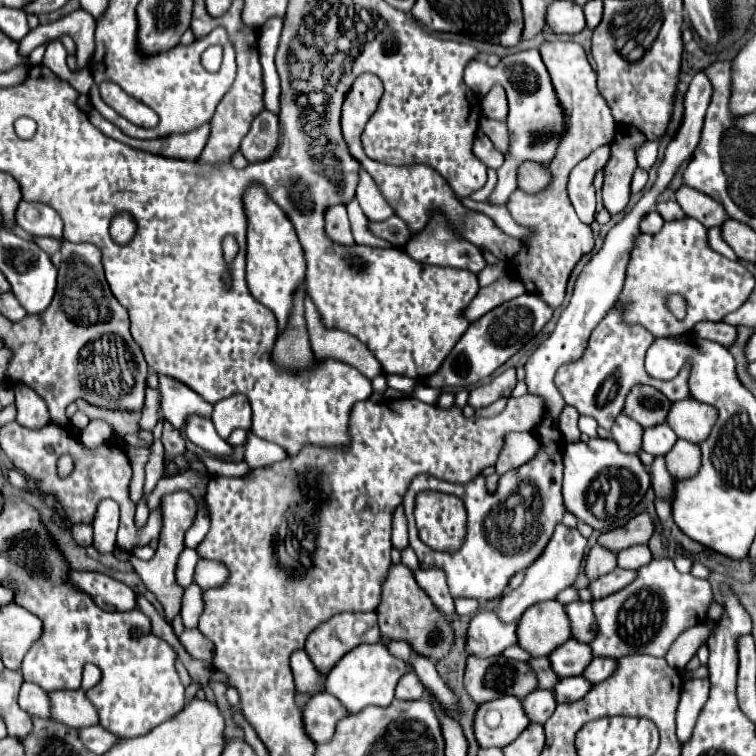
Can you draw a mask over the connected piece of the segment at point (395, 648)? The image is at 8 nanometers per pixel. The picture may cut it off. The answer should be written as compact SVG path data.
M389 640L388 650L393 656L404 661L408 661L412 655L410 645L402 640Z

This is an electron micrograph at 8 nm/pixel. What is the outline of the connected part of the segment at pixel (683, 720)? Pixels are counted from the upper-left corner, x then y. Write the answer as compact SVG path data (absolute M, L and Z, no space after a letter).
M708 678L704 680L690 680L682 684L682 694L680 694L680 704L676 712L676 726L678 726L678 740L684 744L692 736L692 728L696 724L698 712L708 700L708 690L710 682Z

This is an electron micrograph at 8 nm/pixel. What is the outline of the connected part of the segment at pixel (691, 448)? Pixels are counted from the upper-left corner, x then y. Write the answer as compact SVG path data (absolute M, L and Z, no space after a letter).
M678 440L666 456L666 470L674 480L694 476L696 470L700 470L700 446Z

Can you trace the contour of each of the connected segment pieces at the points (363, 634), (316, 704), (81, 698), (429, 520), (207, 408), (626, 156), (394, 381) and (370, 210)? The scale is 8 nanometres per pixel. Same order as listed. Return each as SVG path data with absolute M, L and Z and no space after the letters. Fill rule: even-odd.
M342 612L342 616L332 616L330 620L326 620L324 624L320 624L306 640L306 652L312 658L314 666L322 672L328 674L330 668L346 654L350 652L354 646L364 644L364 642L380 642L380 628L378 628L378 620L376 620L376 612Z
M322 692L308 700L302 714L308 736L316 744L322 744L334 736L336 724L348 716L348 710L332 694Z
M93 675L83 676L82 687L78 690L62 690L62 692L48 694L50 702L52 702L54 720L68 724L70 728L78 728L78 730L98 724L98 712L96 712L94 704L90 704L90 700L86 698L85 694L88 687L96 685L97 676Z
M420 492L416 494L414 516L422 542L432 550L456 552L464 544L466 530L456 524L466 520L466 508L458 496Z
M160 376L158 390L160 390L162 414L178 430L184 428L184 420L190 414L206 418L210 418L212 414L212 404L206 404L194 390L190 390L186 384L180 384L178 380L172 380L170 376Z
M636 128L616 132L616 144L612 144L612 156L604 168L602 202L610 216L622 212L630 200L630 180L636 170L636 148L644 142L644 136Z
M398 374L388 376L388 386L398 390L398 392L402 392L402 394L406 394L406 396L410 396L418 384L424 384L424 382L408 378L408 376L398 376Z
M360 168L360 184L358 184L356 196L369 220L382 222L394 215L394 210L384 200L376 182L370 178L370 174L364 168Z

